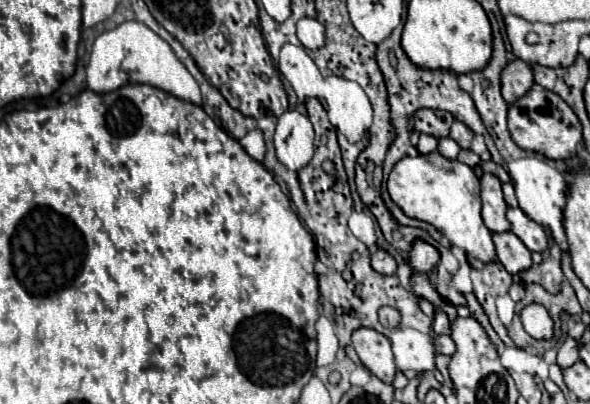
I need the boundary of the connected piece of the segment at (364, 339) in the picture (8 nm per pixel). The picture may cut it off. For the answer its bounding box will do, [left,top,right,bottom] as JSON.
[351,327,397,383]

